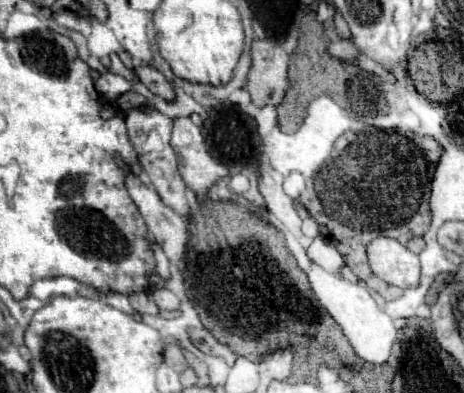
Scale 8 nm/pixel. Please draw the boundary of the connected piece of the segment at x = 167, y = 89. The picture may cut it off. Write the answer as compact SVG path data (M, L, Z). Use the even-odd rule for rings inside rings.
M146 65L146 67L134 67L134 73L138 75L138 79L154 93L154 95L158 95L158 97L162 97L162 99L172 99L174 97L174 89L172 89L172 85L166 81L166 77L158 71L158 69L154 69L152 65Z

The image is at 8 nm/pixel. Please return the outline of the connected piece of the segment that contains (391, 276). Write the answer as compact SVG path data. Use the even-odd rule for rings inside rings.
M376 237L366 247L372 273L396 287L416 287L420 279L418 255L390 237Z

